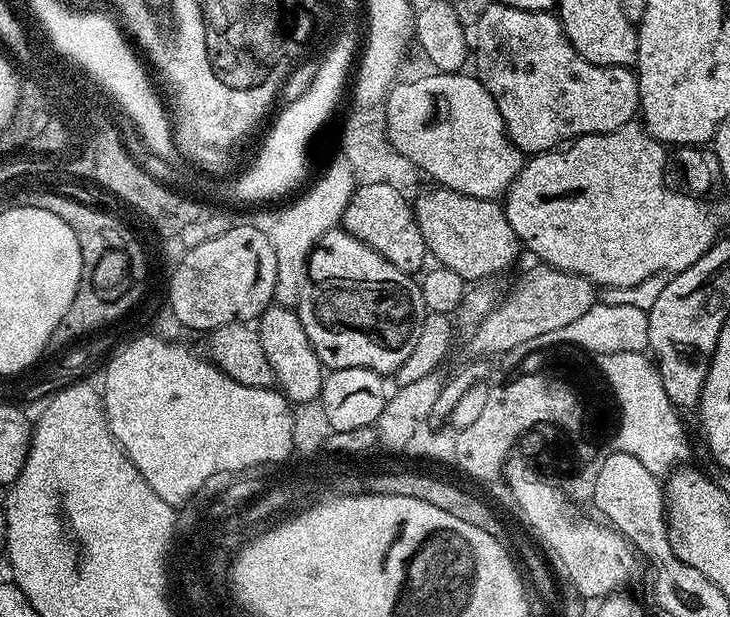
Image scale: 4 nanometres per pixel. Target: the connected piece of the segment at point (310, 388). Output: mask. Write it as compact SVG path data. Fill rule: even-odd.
M279 302L273 303L260 313L258 331L262 342L262 354L266 354L266 362L270 362L274 370L276 384L284 399L296 406L319 400L326 369L302 326L299 311L295 307L283 308Z

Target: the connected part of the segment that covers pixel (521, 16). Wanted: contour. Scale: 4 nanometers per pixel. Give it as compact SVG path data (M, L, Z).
M503 2L482 9L476 20L476 36L474 32L474 64L475 60L475 75L486 86L490 98L494 98L508 137L524 154L547 152L561 142L571 142L578 136L613 132L633 123L640 111L640 87L635 71L628 66L592 64L579 56L559 19L551 11L531 12L511 8Z

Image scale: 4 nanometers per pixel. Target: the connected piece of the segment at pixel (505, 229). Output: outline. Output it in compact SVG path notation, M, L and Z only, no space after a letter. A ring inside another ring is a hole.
M439 186L433 189L414 200L416 221L431 259L433 256L441 268L462 274L466 282L484 282L487 276L506 271L522 252L522 245L510 230L503 207L496 200L474 198Z

